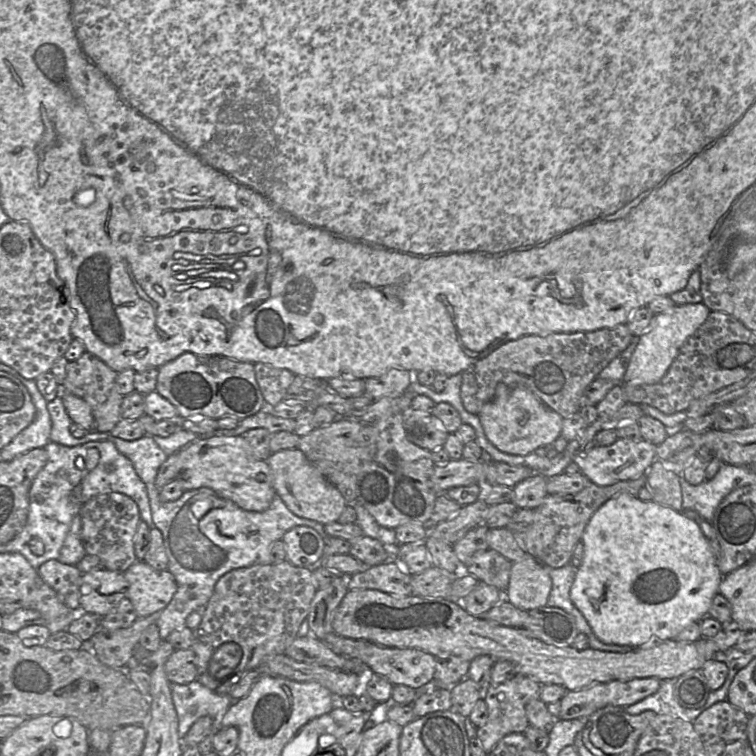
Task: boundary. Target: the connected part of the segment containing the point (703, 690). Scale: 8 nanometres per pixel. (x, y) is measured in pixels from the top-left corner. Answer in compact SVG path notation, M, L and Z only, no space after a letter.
M690 670L677 678L674 697L685 708L702 707L709 696L710 688L701 670Z

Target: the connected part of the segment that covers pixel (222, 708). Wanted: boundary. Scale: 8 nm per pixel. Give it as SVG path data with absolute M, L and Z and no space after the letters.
M197 680L189 684L170 683L170 689L181 741L193 724L203 716L213 718L214 732L219 731L226 711L235 701L229 695L213 692Z

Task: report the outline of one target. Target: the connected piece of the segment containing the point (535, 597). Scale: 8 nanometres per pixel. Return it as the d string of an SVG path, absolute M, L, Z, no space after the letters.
M531 555L513 562L504 599L515 607L530 611L547 606L552 579L541 562Z

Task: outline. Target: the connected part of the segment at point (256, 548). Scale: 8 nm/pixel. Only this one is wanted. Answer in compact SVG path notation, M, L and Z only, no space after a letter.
M57 396L48 402L47 409L51 417L51 442L74 447L90 441L111 440L118 451L132 462L137 475L146 485L152 521L162 533L169 561L168 570L177 583L175 595L158 615L157 625L163 641L173 631L186 627L186 619L192 612L205 608L217 581L223 575L238 568L273 564L271 547L291 528L311 527L321 535L324 545L330 543L331 536L325 532L323 524L298 517L288 509L278 494L275 494L271 505L263 512L243 510L207 487L185 491L178 500L163 502L160 499L160 490L155 485L155 479L160 466L168 456L151 435L127 441L114 437L111 433L99 433L92 430L83 437L75 438L69 431L72 420L66 412L62 396Z

